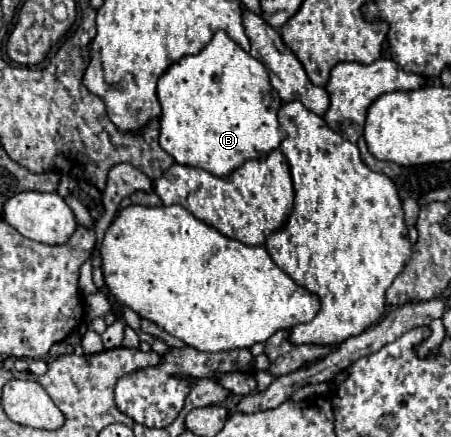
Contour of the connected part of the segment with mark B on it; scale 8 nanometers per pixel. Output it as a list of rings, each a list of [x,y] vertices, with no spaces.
[[[218,30],[198,54],[180,58],[160,76],[158,100],[162,106],[160,146],[178,164],[196,166],[214,176],[228,176],[246,160],[264,158],[282,142],[282,132],[278,126],[278,110],[282,100],[272,88],[266,68],[248,52],[244,52],[234,40],[230,40],[224,30]]]

